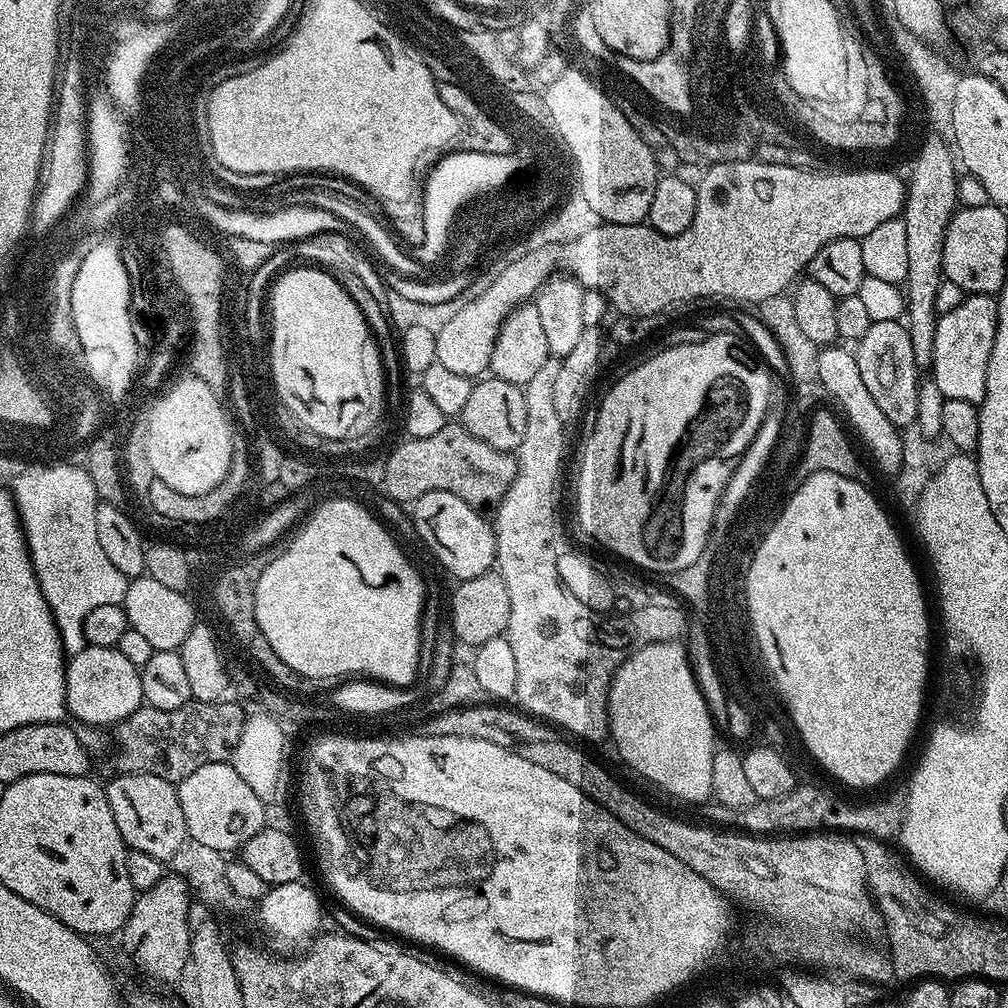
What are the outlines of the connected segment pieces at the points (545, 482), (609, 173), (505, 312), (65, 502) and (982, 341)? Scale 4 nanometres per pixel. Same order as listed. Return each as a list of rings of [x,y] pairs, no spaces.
[[[549,358],[531,376],[530,382],[522,385],[526,398],[526,434],[522,438],[516,457],[516,477],[506,490],[500,503],[495,505],[496,563],[495,571],[506,582],[510,594],[510,622],[507,638],[510,642],[514,663],[518,670],[518,686],[515,703],[529,716],[539,718],[549,725],[565,728],[584,740],[600,740],[609,735],[608,687],[617,668],[640,648],[647,644],[660,644],[663,640],[675,641],[685,631],[686,616],[676,608],[667,608],[663,603],[652,607],[636,617],[635,622],[617,618],[598,618],[588,607],[581,607],[553,569],[557,551],[552,548],[556,524],[556,507],[560,504],[560,471],[564,468],[564,432],[566,425],[558,418],[554,407],[554,382],[558,375],[559,359]]]
[[[574,66],[561,74],[558,82],[545,87],[542,92],[549,118],[553,120],[563,147],[574,156],[575,179],[584,185],[590,206],[609,224],[639,224],[650,210],[650,198],[654,198],[654,186],[658,179],[658,167],[646,142],[634,130],[598,84],[591,80],[587,71],[579,72]]]
[[[533,250],[521,260],[512,260],[476,297],[469,299],[462,310],[442,330],[436,333],[436,363],[446,366],[453,374],[480,378],[489,371],[492,351],[506,317],[521,304],[531,301],[545,280],[553,275],[555,251]]]
[[[59,462],[48,465],[25,467],[10,485],[16,511],[20,514],[20,522],[24,526],[24,541],[28,543],[28,553],[34,566],[34,574],[38,578],[38,586],[54,614],[54,622],[60,631],[64,643],[64,651],[69,657],[89,647],[86,642],[86,618],[98,610],[98,606],[123,605],[129,577],[122,574],[106,558],[102,545],[98,543],[98,530],[94,527],[94,514],[98,497],[94,490],[94,482],[90,482],[87,467]]]
[[[968,294],[954,310],[939,313],[934,330],[930,378],[945,400],[979,406],[986,398],[986,366],[996,337],[996,302],[992,294]]]

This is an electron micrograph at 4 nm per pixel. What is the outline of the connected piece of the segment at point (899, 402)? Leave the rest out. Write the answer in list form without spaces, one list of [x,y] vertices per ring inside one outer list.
[[[900,320],[890,322],[872,322],[872,325],[862,334],[860,340],[855,341],[854,355],[858,362],[858,374],[862,374],[862,382],[866,382],[866,390],[870,390],[870,398],[878,402],[878,407],[889,414],[896,411],[911,413],[916,407],[920,390],[918,387],[918,369],[914,362],[914,346],[910,342],[907,327]]]

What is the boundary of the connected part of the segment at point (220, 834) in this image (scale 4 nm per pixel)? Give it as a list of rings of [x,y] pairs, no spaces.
[[[231,763],[198,766],[194,774],[180,781],[178,791],[189,837],[221,854],[235,853],[266,826],[264,801],[250,790],[250,786],[246,786],[242,774],[238,774]]]

